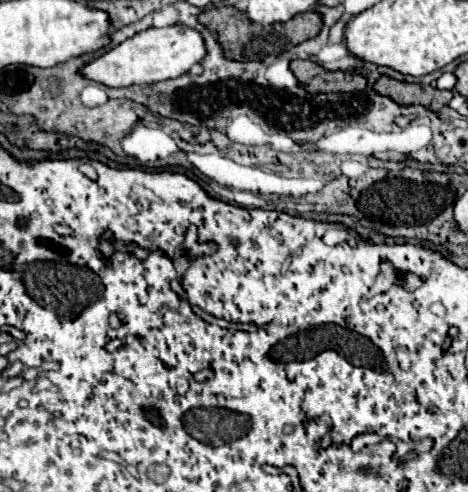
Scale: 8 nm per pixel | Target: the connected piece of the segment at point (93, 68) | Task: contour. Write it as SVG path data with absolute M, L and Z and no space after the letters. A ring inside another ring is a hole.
M172 25L172 27L150 27L146 31L136 33L132 39L126 39L118 47L104 53L100 59L88 63L82 73L98 81L106 87L128 87L128 85L146 85L158 83L166 79L180 77L192 69L192 65L200 63L206 57L206 45L202 33L186 27L186 25Z

